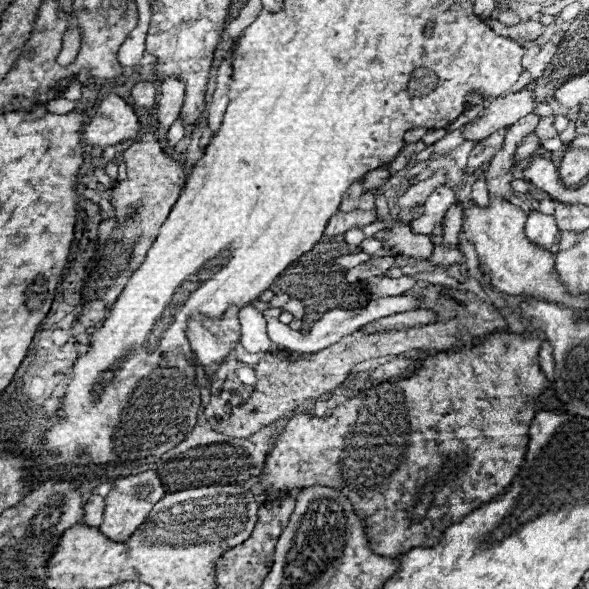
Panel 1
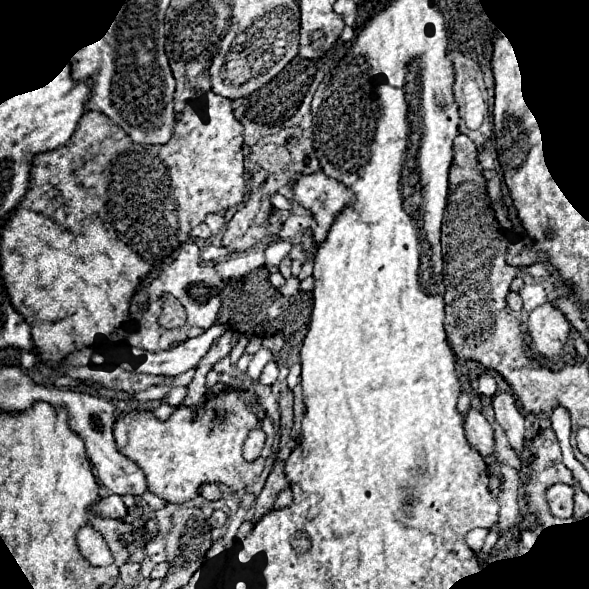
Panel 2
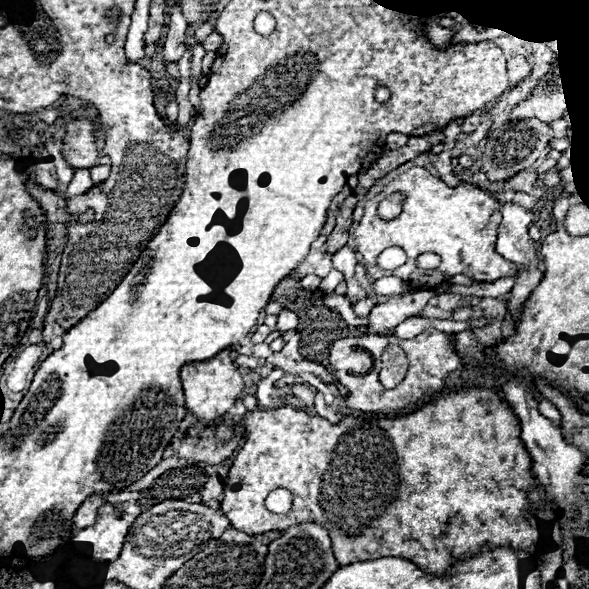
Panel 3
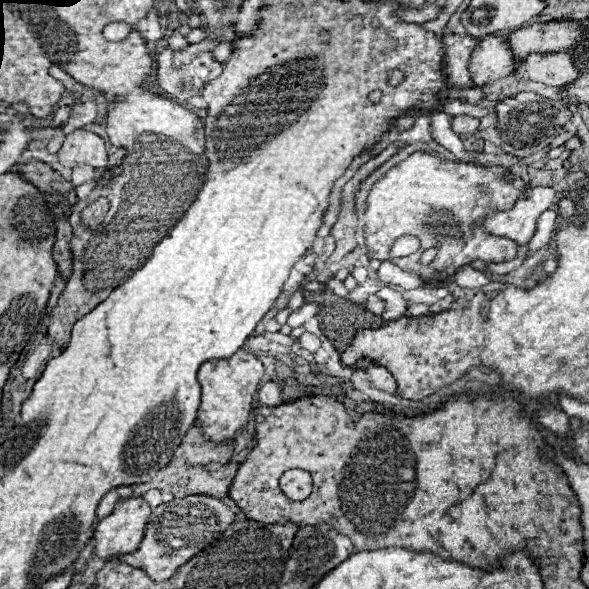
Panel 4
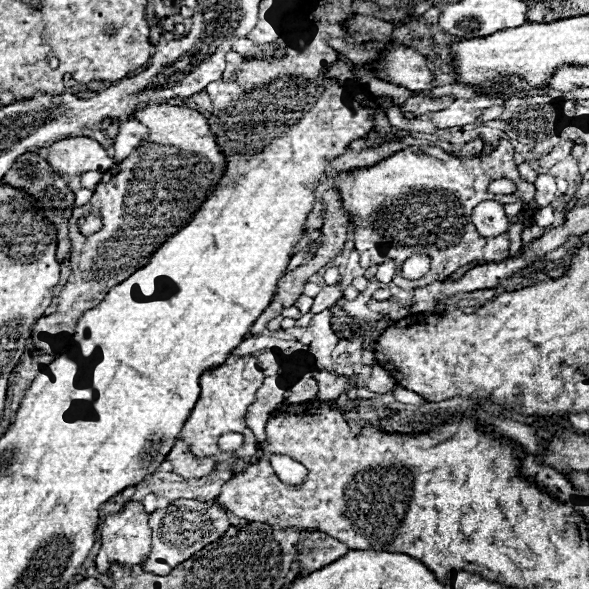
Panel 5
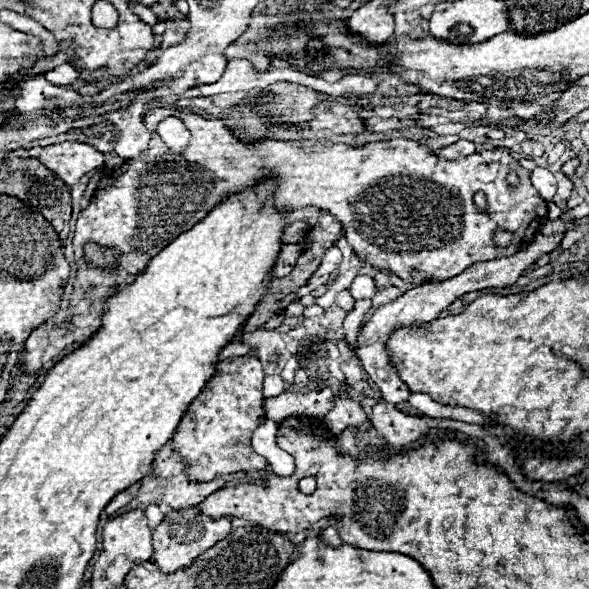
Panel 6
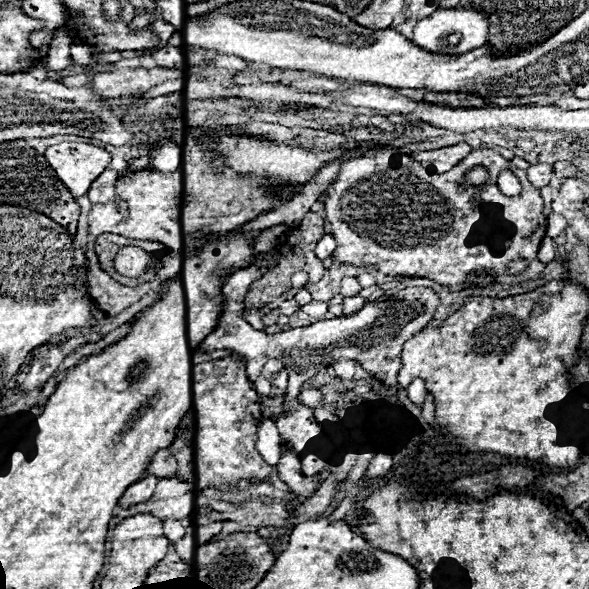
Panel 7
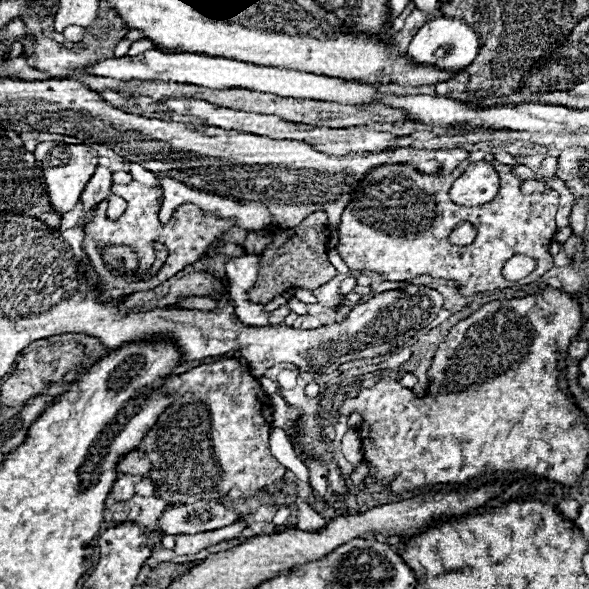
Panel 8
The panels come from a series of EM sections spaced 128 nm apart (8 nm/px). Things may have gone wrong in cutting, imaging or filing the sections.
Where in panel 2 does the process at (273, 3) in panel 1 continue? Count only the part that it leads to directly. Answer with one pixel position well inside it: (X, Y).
(476, 536)

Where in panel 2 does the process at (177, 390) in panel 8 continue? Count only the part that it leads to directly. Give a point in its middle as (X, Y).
(324, 196)

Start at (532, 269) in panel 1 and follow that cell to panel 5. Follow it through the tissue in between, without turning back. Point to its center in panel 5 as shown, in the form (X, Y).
(420, 202)

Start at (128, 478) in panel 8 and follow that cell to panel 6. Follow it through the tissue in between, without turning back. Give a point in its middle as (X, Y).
(123, 498)

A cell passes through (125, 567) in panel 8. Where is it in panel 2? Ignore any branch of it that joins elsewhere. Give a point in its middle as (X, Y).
(315, 0)

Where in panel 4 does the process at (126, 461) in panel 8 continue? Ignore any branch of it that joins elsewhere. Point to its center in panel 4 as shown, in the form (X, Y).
(197, 452)

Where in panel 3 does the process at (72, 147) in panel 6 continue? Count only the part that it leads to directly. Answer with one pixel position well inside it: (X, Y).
(79, 149)

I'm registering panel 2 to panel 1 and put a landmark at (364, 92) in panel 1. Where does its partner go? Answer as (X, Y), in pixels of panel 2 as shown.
(344, 503)

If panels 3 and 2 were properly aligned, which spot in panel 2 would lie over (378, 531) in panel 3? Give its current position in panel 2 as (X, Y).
(89, 160)

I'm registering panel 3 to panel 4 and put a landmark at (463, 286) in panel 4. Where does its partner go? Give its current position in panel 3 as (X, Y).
(449, 301)

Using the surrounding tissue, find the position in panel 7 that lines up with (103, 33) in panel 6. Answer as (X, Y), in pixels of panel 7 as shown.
(113, 33)

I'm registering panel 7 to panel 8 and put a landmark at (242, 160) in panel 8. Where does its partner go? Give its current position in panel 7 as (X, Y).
(232, 160)

